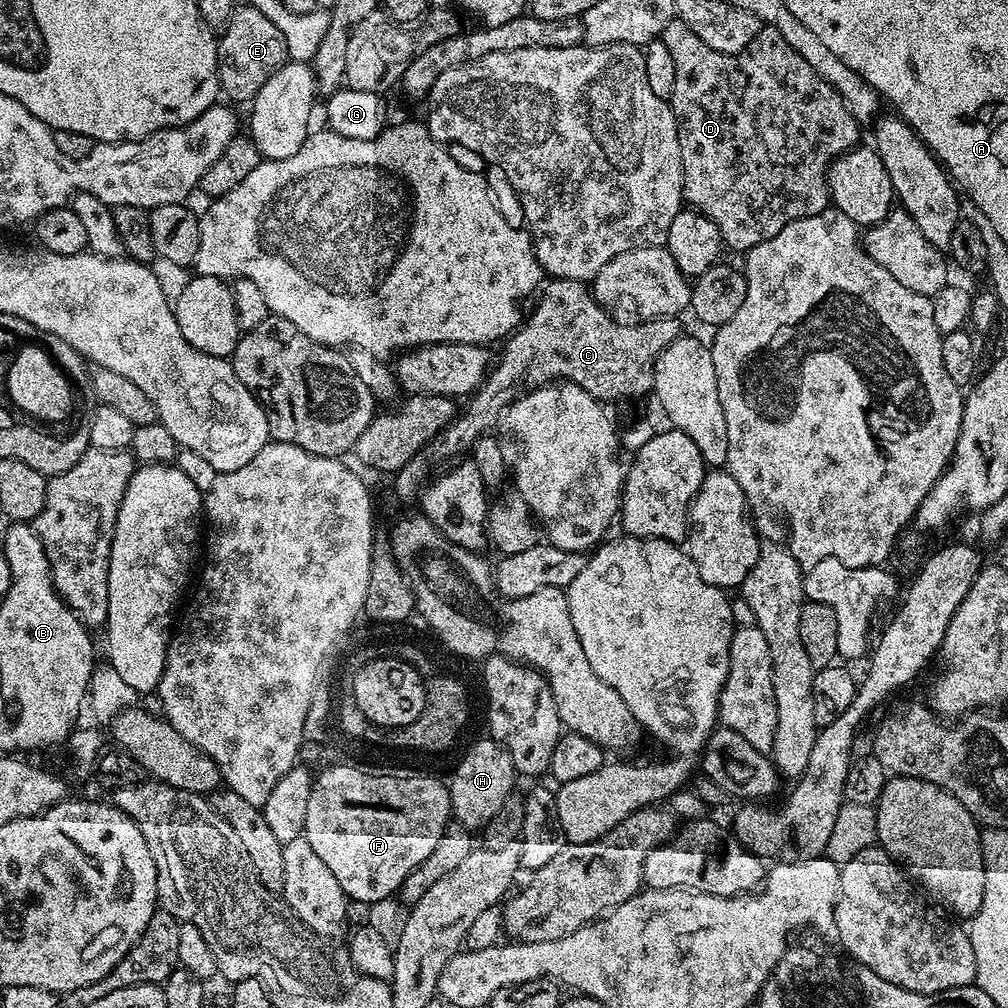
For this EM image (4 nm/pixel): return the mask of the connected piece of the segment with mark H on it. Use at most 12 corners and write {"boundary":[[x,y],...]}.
{"boundary":[[476,741],[448,782],[453,819],[483,829],[513,793],[513,759]]}

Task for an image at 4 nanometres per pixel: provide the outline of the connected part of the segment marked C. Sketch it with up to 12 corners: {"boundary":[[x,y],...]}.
{"boundary":[[548,278],[428,460],[391,477],[408,504],[534,388],[595,400],[653,391],[681,335],[619,324],[582,280]]}

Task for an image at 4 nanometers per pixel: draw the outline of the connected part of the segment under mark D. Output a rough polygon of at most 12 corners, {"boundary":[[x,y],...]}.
{"boundary":[[686,22],[670,103],[685,201],[740,254],[829,207],[861,143],[838,90],[761,27]]}

